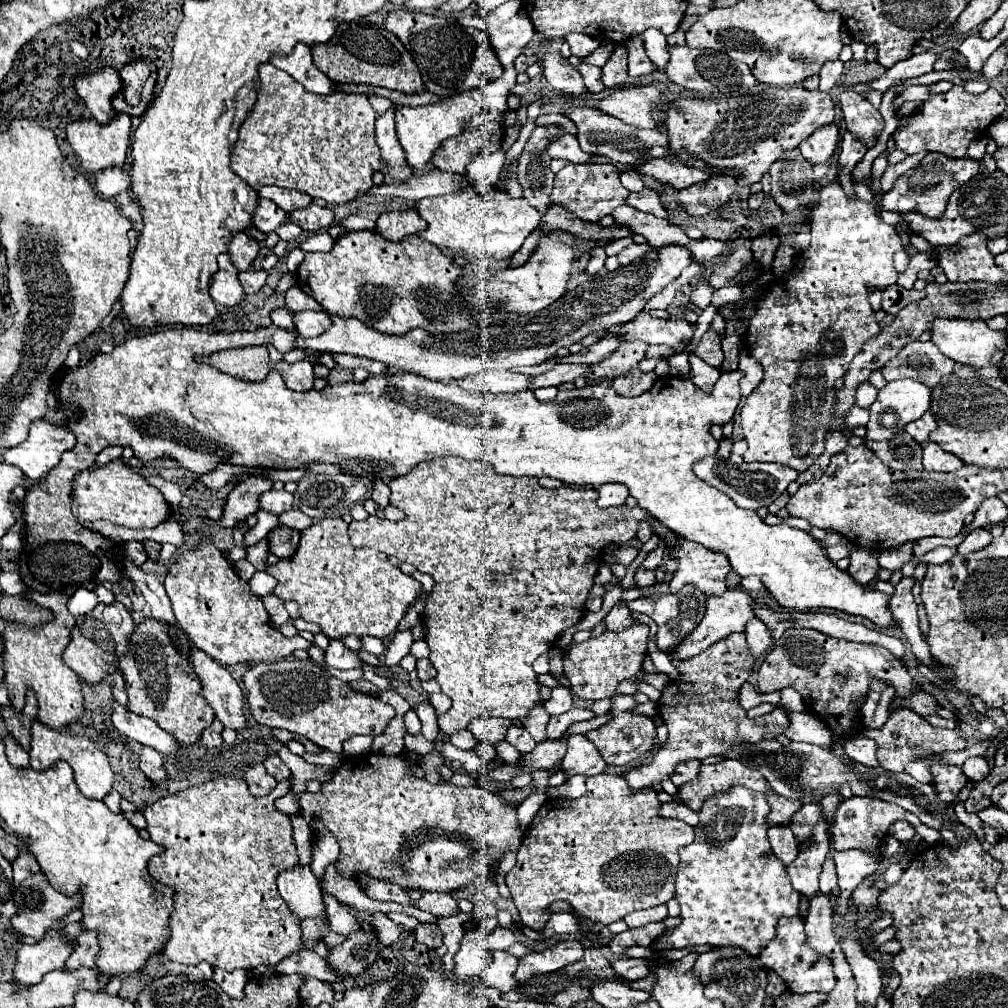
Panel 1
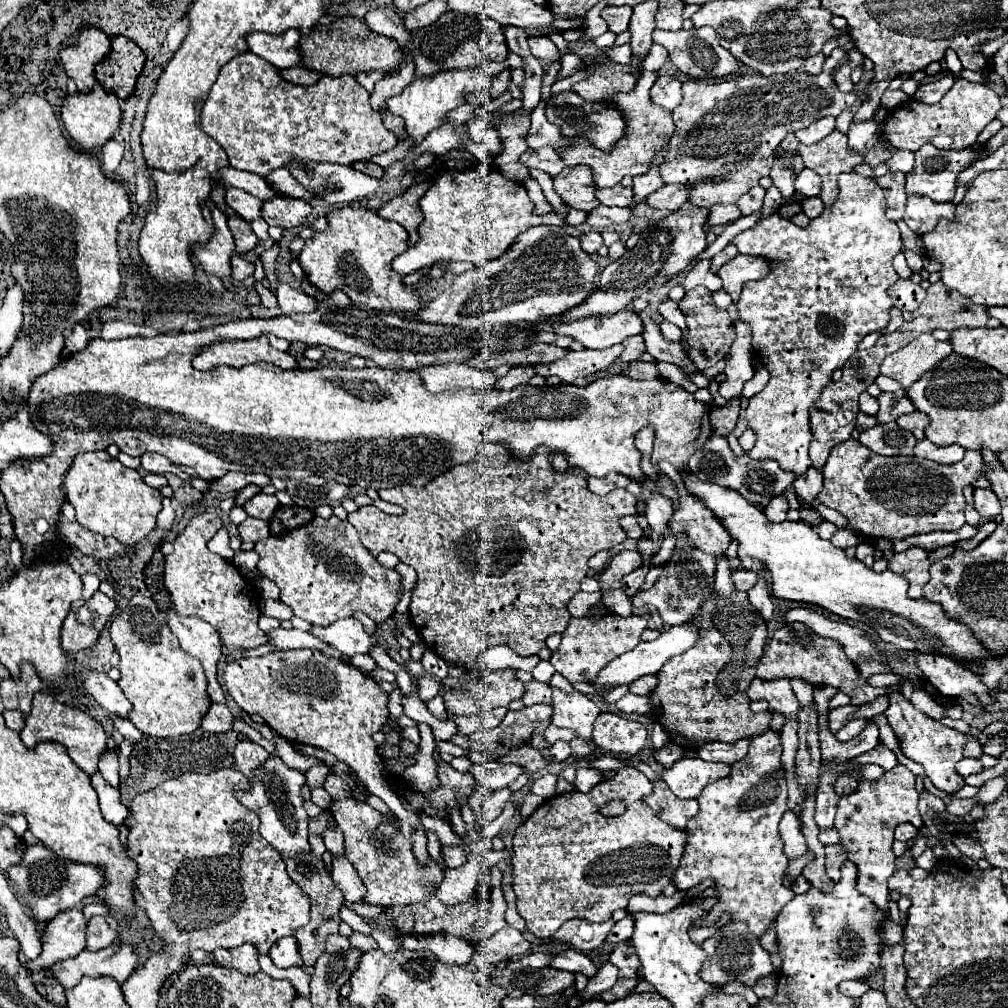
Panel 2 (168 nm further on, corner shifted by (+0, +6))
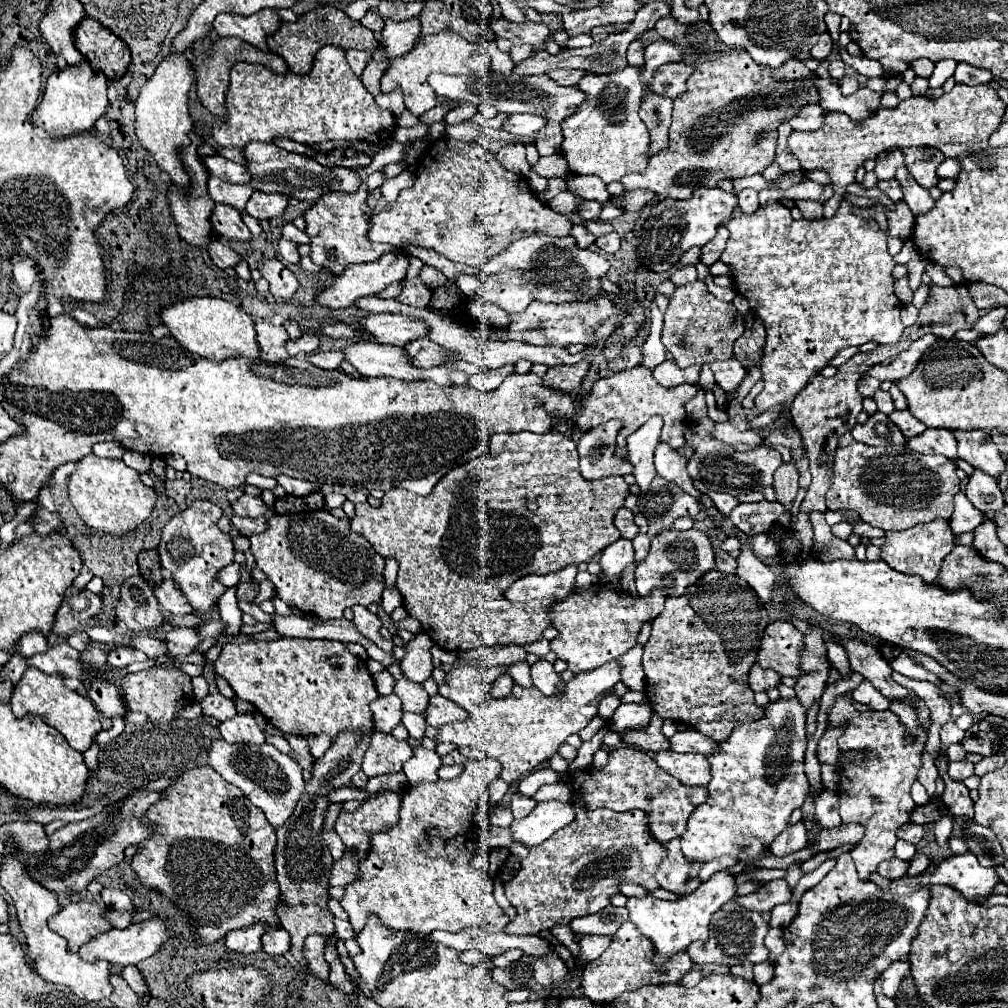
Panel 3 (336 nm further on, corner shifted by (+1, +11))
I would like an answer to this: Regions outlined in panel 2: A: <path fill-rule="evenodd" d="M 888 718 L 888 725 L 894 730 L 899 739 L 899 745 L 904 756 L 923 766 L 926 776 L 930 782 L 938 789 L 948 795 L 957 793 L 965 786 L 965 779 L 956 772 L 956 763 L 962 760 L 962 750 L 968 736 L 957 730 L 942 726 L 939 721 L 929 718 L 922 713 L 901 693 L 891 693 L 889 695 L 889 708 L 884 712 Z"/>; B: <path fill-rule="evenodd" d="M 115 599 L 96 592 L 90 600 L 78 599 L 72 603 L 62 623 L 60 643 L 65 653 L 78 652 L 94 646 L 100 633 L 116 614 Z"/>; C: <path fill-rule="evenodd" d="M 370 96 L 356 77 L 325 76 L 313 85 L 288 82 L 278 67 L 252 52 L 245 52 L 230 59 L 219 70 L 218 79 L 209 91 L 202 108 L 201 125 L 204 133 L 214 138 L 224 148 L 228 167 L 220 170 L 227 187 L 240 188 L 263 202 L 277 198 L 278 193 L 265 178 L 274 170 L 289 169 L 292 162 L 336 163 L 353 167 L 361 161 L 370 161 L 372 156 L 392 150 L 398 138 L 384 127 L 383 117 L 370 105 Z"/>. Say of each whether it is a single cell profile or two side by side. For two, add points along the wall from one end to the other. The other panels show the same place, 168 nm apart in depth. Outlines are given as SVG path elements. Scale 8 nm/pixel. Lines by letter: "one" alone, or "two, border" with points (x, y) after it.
A: one
B: one
C: two, border (228, 165), (237, 169), (252, 171), (264, 179)

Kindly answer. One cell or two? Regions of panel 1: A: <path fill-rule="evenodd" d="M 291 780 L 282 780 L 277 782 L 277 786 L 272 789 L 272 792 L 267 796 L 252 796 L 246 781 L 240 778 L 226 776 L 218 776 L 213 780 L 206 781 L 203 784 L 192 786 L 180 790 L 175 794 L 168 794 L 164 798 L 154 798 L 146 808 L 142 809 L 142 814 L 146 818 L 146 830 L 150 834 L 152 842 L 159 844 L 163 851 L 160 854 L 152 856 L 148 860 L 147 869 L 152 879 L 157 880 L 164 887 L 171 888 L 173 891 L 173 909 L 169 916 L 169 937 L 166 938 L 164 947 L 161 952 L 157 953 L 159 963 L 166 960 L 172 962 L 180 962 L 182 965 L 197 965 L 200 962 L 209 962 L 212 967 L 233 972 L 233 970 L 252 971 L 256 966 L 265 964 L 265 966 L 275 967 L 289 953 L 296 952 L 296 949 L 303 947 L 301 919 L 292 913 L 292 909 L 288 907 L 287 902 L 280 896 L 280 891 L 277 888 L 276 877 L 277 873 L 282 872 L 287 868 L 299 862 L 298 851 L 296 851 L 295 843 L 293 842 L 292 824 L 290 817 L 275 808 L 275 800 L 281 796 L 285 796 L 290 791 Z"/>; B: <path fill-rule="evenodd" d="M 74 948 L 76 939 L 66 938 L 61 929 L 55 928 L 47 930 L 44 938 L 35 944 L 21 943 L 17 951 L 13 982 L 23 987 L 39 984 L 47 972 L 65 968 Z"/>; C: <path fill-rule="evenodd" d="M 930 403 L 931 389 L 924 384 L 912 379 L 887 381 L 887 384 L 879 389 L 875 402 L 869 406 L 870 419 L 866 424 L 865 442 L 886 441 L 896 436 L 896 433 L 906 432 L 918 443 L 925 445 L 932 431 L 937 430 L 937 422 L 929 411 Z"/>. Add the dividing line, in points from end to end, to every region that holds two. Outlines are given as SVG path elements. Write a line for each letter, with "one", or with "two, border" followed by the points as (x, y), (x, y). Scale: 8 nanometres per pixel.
A: one
B: one
C: two, border (928, 411), (915, 420), (909, 421), (903, 427), (905, 431)

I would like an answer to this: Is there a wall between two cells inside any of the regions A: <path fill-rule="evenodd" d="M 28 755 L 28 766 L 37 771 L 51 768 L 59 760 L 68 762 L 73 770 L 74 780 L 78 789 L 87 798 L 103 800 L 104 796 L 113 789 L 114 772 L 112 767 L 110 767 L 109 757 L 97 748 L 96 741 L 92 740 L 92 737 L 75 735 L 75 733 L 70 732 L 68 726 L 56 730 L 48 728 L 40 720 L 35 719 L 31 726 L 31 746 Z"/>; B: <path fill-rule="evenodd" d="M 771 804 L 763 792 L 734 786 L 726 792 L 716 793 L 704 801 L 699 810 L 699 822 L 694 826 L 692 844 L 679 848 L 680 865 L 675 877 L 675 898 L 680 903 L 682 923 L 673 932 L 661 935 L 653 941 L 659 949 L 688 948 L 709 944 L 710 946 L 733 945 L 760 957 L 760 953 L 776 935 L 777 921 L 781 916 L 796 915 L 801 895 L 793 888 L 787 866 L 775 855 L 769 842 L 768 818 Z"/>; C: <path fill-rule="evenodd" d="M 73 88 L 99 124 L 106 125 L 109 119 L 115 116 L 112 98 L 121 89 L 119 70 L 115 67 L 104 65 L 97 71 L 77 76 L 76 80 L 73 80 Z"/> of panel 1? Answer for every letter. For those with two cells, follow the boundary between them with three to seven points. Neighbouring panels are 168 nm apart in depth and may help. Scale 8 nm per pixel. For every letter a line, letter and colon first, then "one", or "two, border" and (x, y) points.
A: one
B: one
C: one

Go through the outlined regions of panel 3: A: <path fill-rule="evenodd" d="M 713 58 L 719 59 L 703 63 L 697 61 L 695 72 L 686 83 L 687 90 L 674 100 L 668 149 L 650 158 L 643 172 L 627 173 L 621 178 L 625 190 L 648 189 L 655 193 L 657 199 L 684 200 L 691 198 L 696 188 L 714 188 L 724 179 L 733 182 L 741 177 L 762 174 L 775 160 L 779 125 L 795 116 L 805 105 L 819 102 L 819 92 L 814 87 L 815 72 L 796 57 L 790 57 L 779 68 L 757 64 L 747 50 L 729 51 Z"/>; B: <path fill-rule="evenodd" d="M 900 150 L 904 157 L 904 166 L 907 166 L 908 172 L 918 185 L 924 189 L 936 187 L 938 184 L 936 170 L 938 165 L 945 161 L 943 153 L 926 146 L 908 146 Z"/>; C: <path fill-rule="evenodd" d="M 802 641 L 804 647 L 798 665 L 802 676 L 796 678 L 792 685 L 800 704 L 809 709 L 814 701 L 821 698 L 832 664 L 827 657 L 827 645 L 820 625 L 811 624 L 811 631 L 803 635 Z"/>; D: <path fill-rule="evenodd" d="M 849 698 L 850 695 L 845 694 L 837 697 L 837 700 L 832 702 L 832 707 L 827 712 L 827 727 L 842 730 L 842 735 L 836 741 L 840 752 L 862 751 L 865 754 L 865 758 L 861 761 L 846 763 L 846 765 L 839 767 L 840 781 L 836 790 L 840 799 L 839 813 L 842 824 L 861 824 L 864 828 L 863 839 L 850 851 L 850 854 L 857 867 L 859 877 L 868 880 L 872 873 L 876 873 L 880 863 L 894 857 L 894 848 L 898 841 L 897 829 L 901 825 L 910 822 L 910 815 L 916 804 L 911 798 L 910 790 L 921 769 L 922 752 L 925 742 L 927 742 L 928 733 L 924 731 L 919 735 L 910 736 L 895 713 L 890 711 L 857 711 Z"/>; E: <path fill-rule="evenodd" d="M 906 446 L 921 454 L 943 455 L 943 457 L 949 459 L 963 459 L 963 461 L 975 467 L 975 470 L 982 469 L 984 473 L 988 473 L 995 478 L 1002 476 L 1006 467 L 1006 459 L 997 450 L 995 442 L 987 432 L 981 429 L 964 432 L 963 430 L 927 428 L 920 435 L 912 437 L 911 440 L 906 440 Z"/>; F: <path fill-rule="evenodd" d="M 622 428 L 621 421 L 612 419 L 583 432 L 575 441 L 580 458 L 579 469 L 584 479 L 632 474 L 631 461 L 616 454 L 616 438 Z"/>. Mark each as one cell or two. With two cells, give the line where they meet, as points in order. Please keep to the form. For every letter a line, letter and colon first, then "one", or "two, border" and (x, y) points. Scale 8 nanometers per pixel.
A: one
B: one
C: one
D: one
E: two, border (952, 430), (951, 432), (956, 441), (958, 457)
F: one

